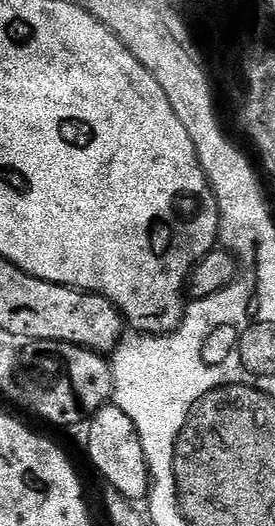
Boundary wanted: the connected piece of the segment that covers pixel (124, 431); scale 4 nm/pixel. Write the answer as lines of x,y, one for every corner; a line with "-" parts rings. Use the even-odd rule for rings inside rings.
108,403
103,409
98,410
93,417
89,418
90,430
86,433
86,453
90,456
92,464
98,468
98,473
107,482
109,488
120,491
126,500
138,503
150,492
150,468
144,455
144,447
140,443
140,435
117,405

